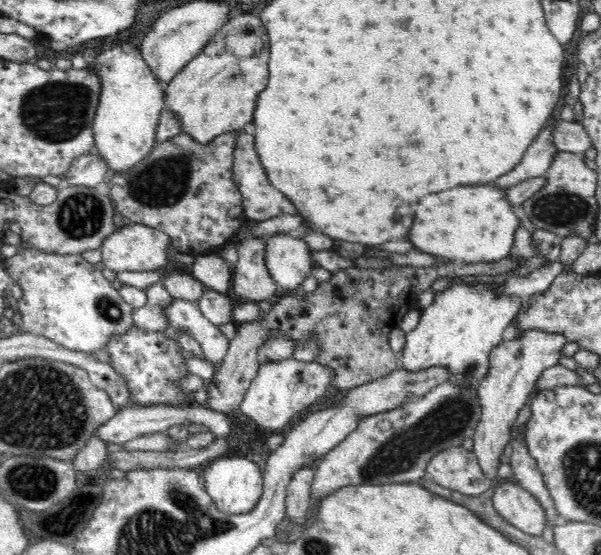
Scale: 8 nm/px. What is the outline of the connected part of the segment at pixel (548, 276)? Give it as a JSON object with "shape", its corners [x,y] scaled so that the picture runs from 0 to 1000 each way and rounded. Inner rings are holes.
{"shape":[[[932,468],[917,470],[908,481],[870,497],[869,503],[847,495],[844,508],[835,515],[835,526],[855,526],[857,533],[867,533],[874,544],[890,526],[907,526],[917,505],[930,494],[942,479]]]}

